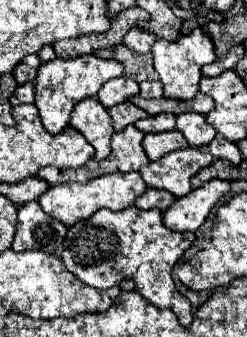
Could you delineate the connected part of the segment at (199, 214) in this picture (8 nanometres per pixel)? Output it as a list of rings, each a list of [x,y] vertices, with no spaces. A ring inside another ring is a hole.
[[[211,180],[197,190],[191,190],[187,196],[175,198],[175,202],[163,212],[163,222],[167,228],[177,232],[195,232],[211,208],[231,190],[231,182],[227,180]]]

